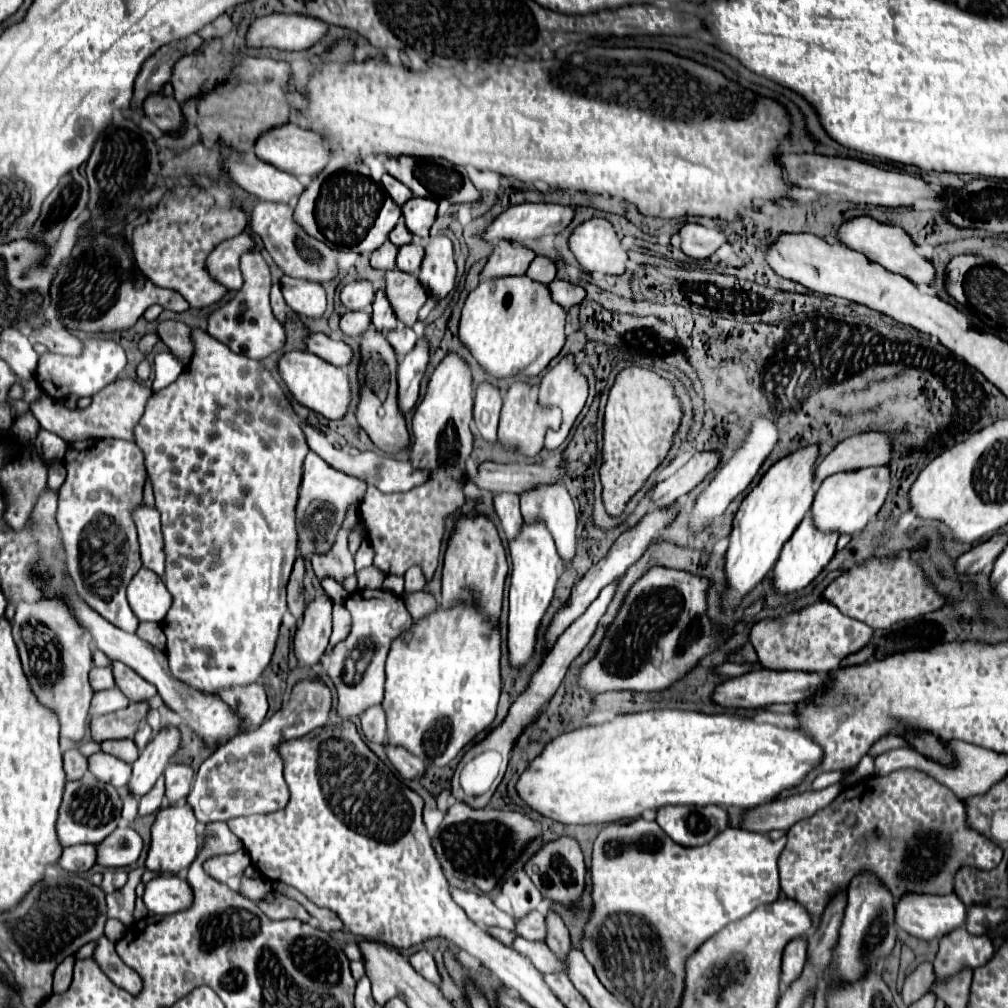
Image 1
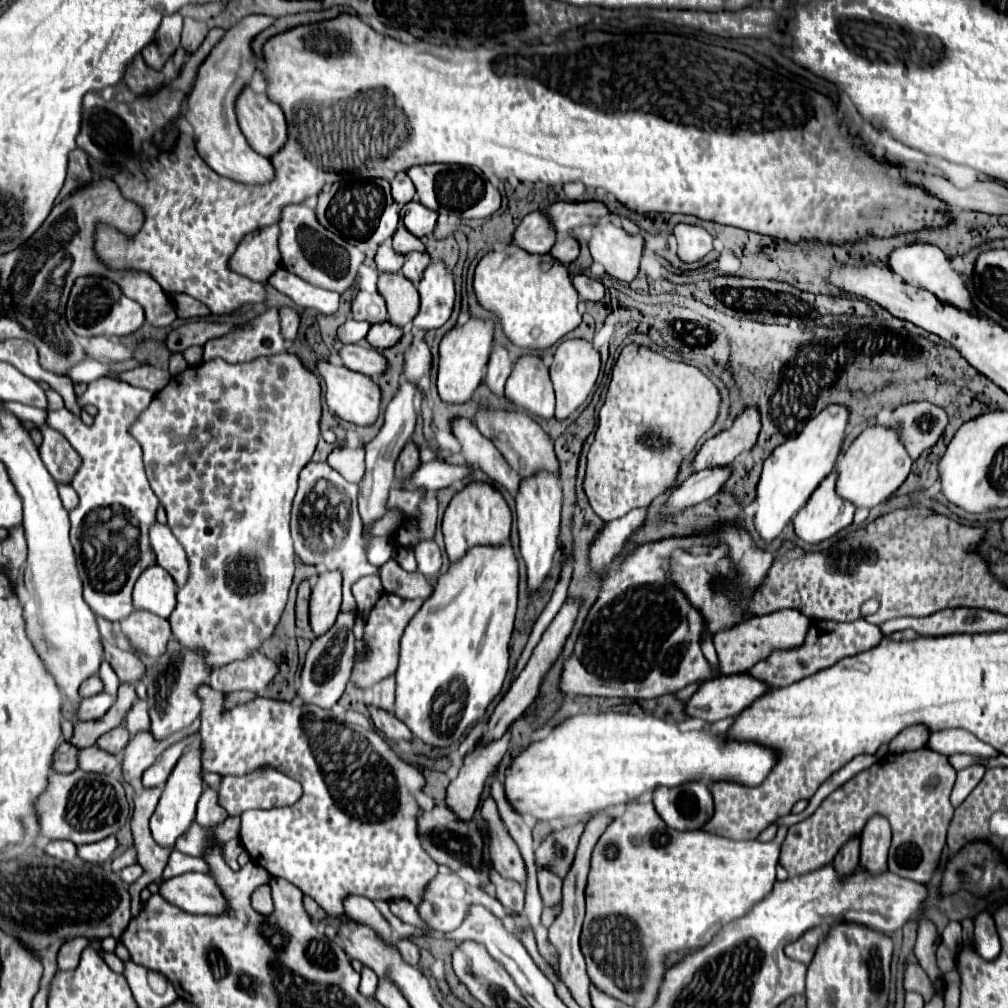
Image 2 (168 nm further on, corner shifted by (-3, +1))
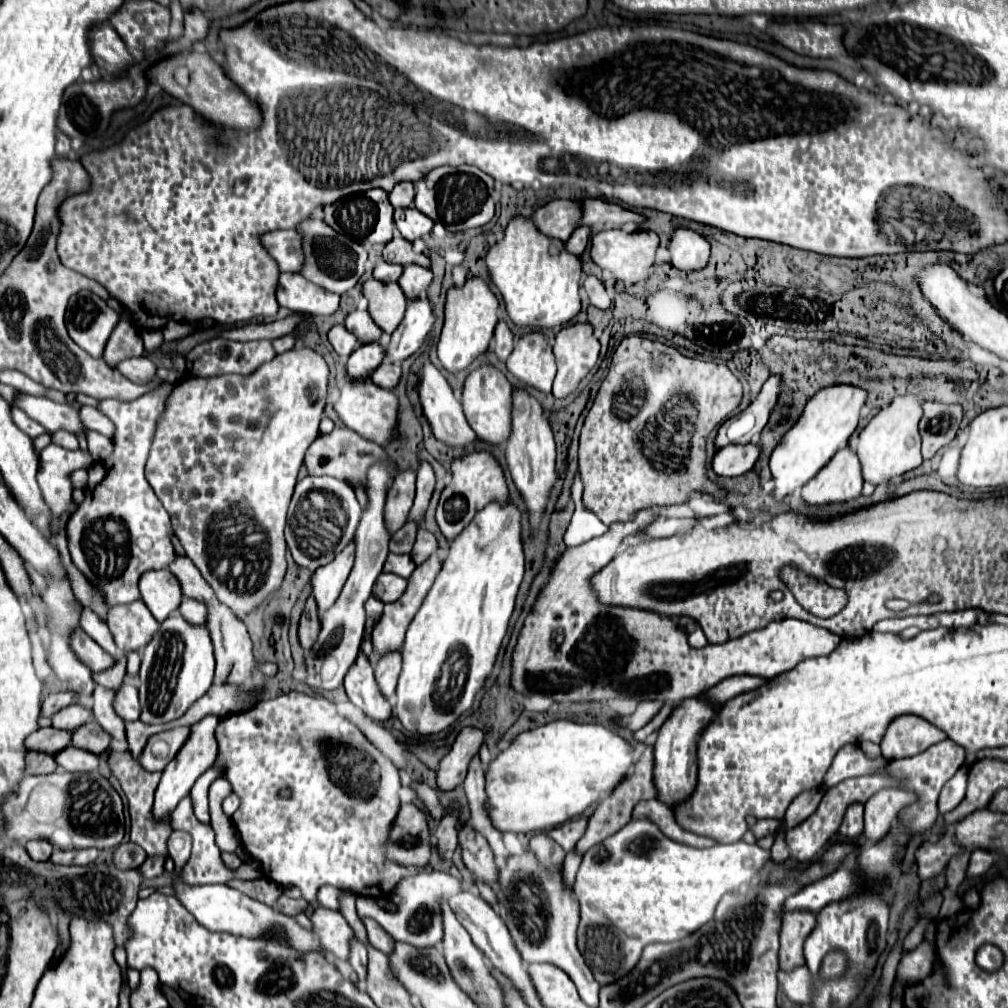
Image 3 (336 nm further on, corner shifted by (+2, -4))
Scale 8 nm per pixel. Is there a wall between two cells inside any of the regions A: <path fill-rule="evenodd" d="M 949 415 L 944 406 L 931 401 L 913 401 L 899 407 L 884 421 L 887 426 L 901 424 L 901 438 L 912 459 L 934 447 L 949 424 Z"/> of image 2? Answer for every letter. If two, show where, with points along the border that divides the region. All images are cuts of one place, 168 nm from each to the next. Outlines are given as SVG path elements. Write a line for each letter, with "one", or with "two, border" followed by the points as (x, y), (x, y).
A: one

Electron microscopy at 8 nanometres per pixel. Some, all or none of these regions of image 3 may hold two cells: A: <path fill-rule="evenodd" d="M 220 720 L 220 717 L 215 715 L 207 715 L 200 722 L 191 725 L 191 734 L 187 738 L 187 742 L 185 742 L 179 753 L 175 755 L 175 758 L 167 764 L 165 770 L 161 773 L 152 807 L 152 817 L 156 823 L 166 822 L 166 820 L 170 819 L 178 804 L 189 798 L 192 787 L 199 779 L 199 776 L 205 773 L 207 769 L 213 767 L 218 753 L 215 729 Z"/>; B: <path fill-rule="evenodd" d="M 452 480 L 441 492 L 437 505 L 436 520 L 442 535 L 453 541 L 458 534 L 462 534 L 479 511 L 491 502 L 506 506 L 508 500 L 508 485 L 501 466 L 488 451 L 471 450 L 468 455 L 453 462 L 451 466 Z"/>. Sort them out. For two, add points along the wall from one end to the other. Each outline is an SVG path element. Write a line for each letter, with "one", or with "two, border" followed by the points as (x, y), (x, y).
A: one
B: one

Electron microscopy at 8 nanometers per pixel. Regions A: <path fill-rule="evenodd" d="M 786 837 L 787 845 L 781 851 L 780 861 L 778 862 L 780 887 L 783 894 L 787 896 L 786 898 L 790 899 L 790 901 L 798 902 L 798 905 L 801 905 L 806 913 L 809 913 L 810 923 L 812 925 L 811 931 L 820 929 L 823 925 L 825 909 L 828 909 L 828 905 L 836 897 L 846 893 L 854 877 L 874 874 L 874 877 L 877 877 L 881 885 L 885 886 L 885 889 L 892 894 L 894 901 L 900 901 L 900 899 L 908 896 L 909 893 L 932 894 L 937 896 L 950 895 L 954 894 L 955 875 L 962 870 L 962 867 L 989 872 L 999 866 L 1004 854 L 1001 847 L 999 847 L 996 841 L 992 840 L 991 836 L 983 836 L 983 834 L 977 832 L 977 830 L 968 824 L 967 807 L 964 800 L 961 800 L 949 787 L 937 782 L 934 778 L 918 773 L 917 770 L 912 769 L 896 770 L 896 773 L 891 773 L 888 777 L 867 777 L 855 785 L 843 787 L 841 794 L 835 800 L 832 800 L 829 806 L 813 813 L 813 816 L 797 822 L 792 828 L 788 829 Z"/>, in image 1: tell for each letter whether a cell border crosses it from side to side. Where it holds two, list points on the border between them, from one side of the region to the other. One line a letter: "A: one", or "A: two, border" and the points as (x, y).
A: one

